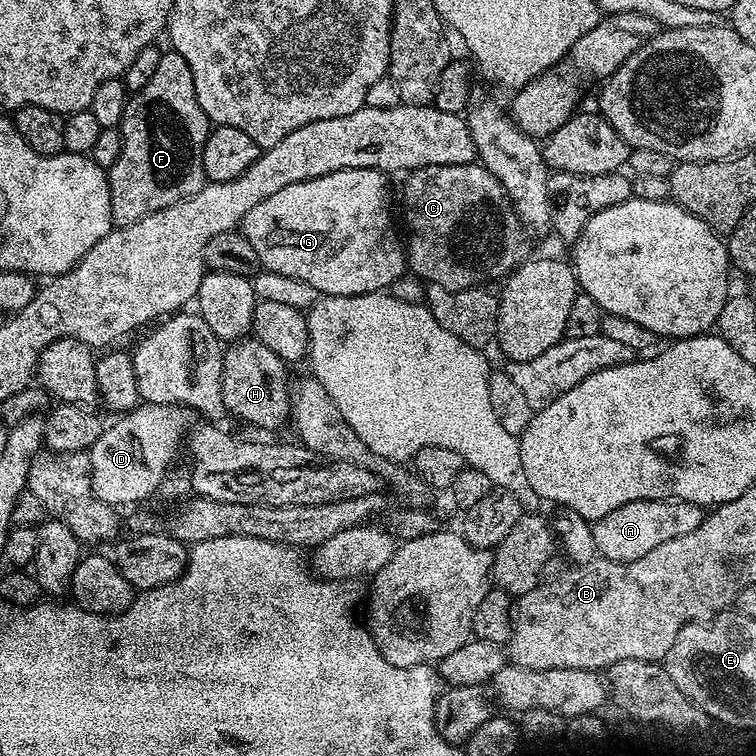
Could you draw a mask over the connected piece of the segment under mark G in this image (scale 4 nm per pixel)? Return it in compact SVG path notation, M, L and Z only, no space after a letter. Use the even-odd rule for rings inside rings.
M351 168L350 170L338 170L334 174L326 174L322 178L298 182L294 186L286 186L286 190L278 190L278 194L266 198L266 202L258 202L258 206L254 206L240 221L238 228L244 233L246 242L250 242L250 246L254 246L254 250L258 250L260 263L267 271L286 274L290 278L298 278L302 282L310 282L310 286L314 286L314 290L318 294L324 296L361 296L371 292L383 292L391 289L391 284L403 272L406 272L406 248L401 237L399 240L395 230L392 229L392 208L388 205L388 180L389 177L376 168Z

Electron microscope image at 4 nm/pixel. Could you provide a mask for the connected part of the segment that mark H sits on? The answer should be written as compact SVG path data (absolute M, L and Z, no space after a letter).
M255 338L229 343L223 349L223 355L221 402L225 413L260 428L272 428L283 420L287 421L292 411L292 393L286 361Z

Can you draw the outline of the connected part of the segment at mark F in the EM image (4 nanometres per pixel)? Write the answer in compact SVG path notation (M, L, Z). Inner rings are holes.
M171 50L161 51L154 78L150 78L150 82L146 82L142 90L131 93L119 129L122 150L118 154L118 162L114 162L114 166L107 169L110 210L115 227L130 226L166 206L174 206L174 202L182 202L198 194L198 190L204 188L206 181L202 150L206 146L210 121L202 106L198 106L198 94L194 94L194 74L190 74L190 66L186 66L186 58L182 58L182 54Z

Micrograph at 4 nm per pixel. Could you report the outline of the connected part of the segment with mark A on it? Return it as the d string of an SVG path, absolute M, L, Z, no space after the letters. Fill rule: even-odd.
M639 500L626 502L626 506L618 506L592 524L594 546L603 559L622 562L634 562L634 558L642 558L642 554L650 554L654 546L662 546L662 542L670 542L670 538L682 538L682 534L690 534L690 530L698 530L704 520L705 509L694 502L685 500Z

